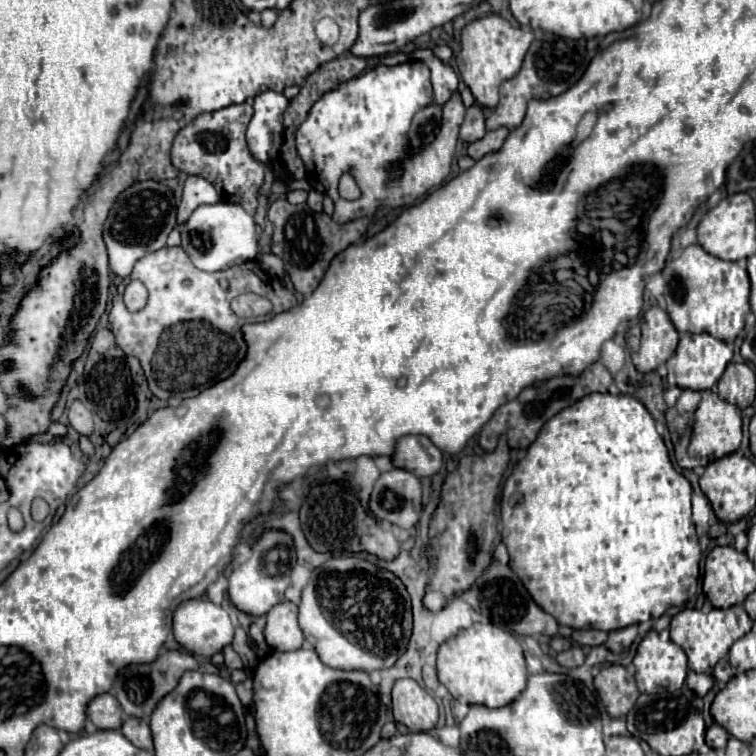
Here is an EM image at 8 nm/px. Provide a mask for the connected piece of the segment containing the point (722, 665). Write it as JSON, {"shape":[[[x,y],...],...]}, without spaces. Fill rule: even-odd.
{"shape":[[[721,658],[721,660],[717,662],[715,670],[713,670],[713,678],[715,678],[717,682],[729,682],[729,680],[733,678],[733,674],[735,674],[735,670],[731,668],[731,664],[729,664],[727,658]]]}

